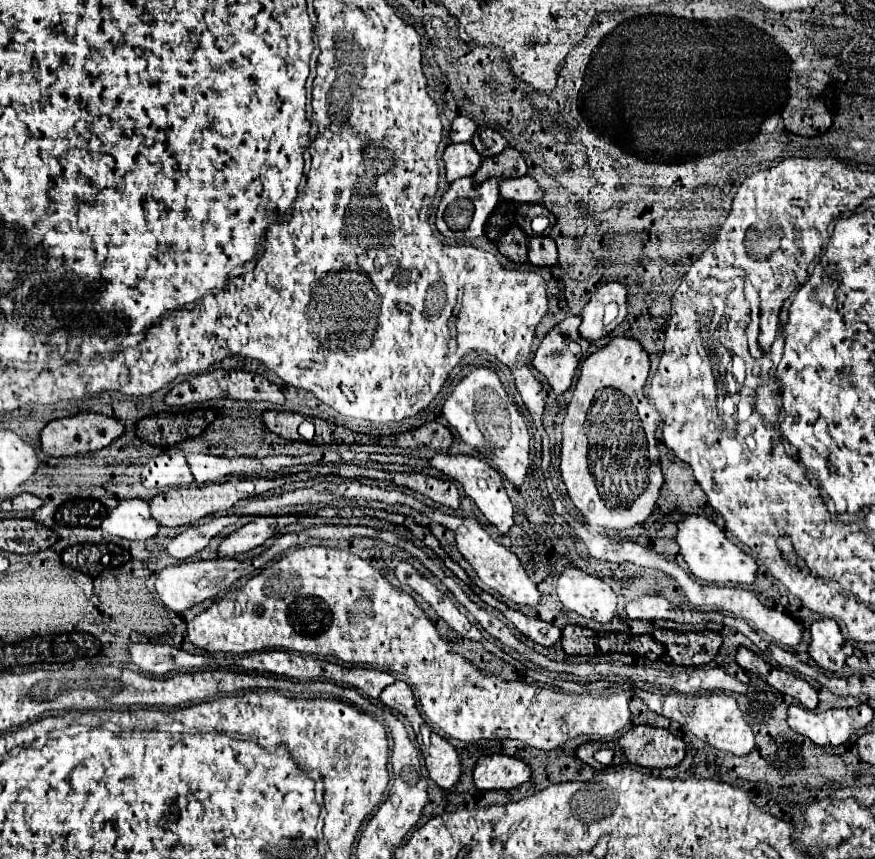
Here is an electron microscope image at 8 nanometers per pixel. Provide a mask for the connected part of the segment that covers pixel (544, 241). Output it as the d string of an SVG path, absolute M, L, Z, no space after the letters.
M548 235L532 237L528 243L528 263L534 267L552 267L556 265L556 243Z

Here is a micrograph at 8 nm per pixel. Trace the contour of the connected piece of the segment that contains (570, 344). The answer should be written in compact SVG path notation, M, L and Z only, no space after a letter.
M568 317L558 323L540 343L532 365L546 377L552 391L562 395L572 385L578 361L588 349L588 341L578 335L580 317Z

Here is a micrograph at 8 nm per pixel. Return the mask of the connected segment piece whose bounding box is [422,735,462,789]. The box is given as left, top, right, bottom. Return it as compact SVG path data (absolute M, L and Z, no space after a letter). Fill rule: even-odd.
M430 737L430 743L424 745L422 743L422 755L426 761L426 769L430 773L430 777L438 783L438 787L442 789L450 789L454 783L458 783L460 775L462 775L462 765L460 765L460 757L454 751L454 747L450 745L450 753L446 755L436 755L436 751L442 751L442 745L438 743L440 737ZM436 739L436 741L432 741Z

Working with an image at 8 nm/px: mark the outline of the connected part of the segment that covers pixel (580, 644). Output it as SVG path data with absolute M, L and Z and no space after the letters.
M568 625L562 631L560 645L568 655L596 655L600 649L598 643L592 643L594 639L598 639L598 635L592 629Z

